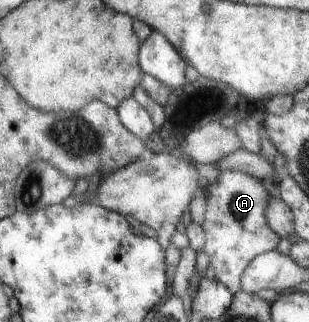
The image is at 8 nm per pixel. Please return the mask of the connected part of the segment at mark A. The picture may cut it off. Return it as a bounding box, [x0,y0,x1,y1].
[202,170,281,294]

